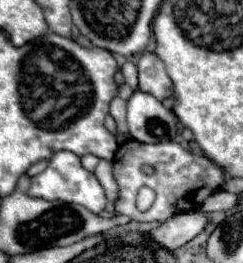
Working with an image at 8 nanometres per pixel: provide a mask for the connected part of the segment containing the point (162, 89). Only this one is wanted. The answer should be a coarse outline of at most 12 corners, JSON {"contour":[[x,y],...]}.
{"contour":[[157,54],[137,62],[139,90],[157,100],[173,96],[173,82]]}

